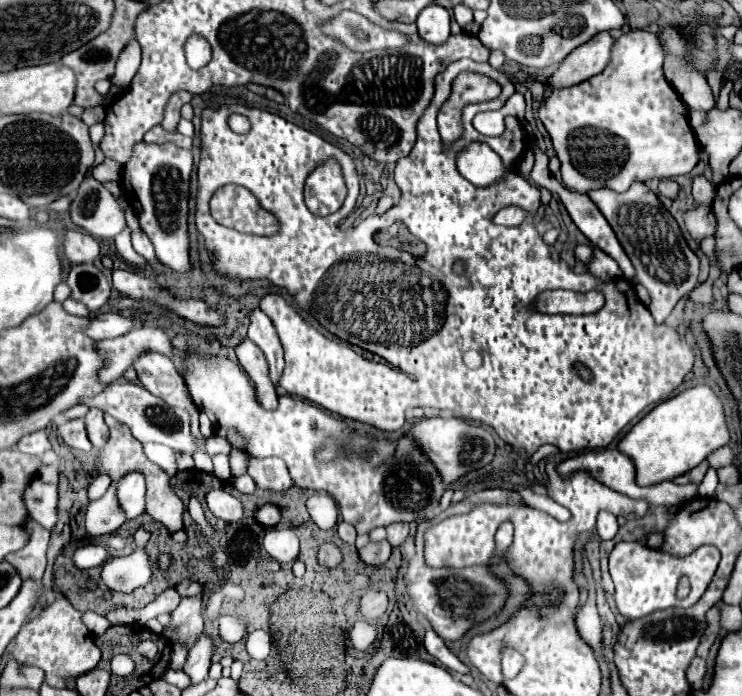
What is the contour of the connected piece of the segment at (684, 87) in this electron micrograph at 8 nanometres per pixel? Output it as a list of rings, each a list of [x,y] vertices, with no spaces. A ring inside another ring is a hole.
[[[666,57],[664,73],[690,111],[710,111],[714,107],[714,97],[706,77],[696,67],[684,63],[680,57]]]

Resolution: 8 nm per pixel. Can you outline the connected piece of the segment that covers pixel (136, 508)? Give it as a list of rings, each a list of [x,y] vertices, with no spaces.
[[[128,473],[118,483],[118,499],[128,519],[134,519],[146,511],[146,485],[142,473]]]

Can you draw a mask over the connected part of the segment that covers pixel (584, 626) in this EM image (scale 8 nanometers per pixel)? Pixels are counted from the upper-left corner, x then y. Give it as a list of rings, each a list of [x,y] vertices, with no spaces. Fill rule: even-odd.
[[[594,589],[590,591],[588,603],[584,607],[580,607],[580,611],[576,613],[576,625],[578,625],[578,631],[584,637],[584,641],[588,641],[588,645],[594,649],[594,653],[598,657],[602,657],[602,621],[596,611]]]

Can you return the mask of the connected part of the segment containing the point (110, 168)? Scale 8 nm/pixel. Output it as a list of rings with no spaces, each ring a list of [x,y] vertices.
[[[104,159],[104,163],[100,163],[92,169],[92,177],[96,177],[96,181],[100,181],[100,183],[120,181],[120,173],[122,173],[122,167],[118,163],[108,161],[108,159]]]

